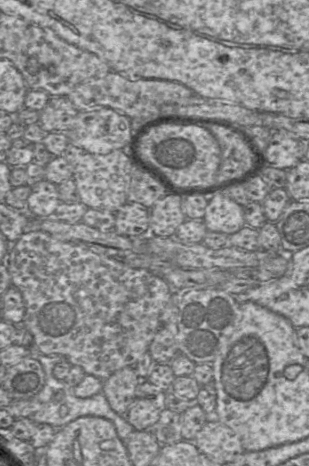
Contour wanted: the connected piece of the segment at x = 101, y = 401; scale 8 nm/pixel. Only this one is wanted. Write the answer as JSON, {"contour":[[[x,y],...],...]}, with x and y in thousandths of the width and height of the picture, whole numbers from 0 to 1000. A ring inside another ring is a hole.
{"contour":[[[110,747],[100,751],[104,764],[97,766],[117,766],[117,770],[129,777],[146,798],[149,818],[139,835],[117,850],[110,850],[129,869],[123,880],[94,899],[100,899],[120,912],[155,910],[178,921],[194,921],[259,895],[324,895],[359,903],[372,914],[379,933],[388,944],[401,951],[411,948],[421,931],[430,929],[437,921],[414,908],[398,891],[385,891],[369,880],[362,880],[343,852],[330,843],[288,854],[246,852],[239,848],[236,833],[220,830],[207,818],[188,815],[172,807],[175,785],[210,775],[210,766],[149,764],[117,755]]]}

